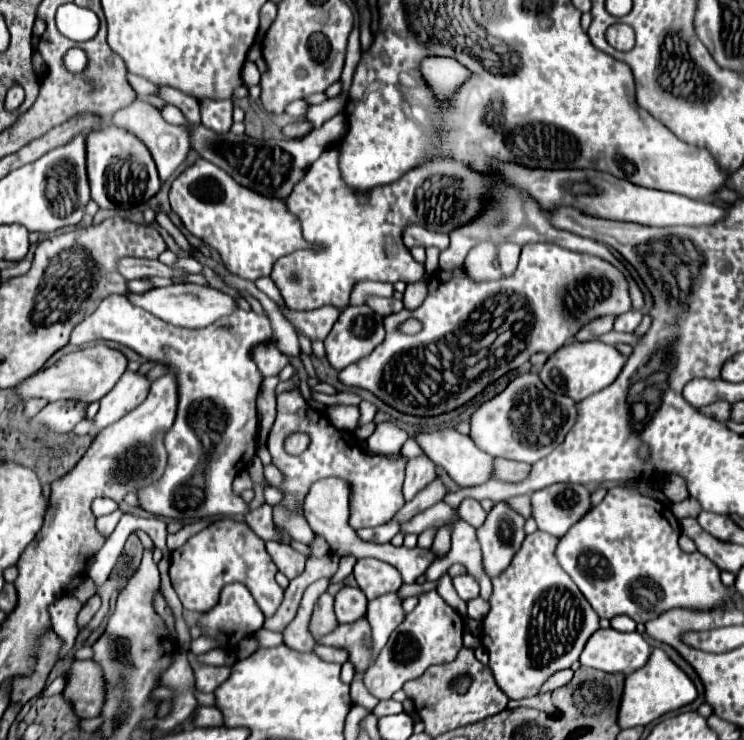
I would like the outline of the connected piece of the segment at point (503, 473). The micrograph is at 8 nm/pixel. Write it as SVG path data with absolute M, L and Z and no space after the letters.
M498 458L496 468L498 468L498 480L502 480L502 482L520 482L520 480L526 480L530 470L532 470L530 464L502 460L502 458Z

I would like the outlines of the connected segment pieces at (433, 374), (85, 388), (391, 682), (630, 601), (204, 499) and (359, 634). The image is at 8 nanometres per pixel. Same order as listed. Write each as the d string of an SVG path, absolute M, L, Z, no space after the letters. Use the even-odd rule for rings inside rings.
M526 244L522 248L518 268L510 278L496 282L476 282L468 276L464 266L458 266L448 272L440 270L438 274L430 276L428 296L424 304L414 312L402 310L398 314L386 316L384 342L374 348L370 356L344 368L338 378L348 388L364 388L372 392L376 398L380 398L402 414L412 414L420 418L440 416L464 406L474 396L478 396L488 384L496 382L510 370L520 368L536 352L544 352L550 356L558 348L562 348L570 338L574 338L576 342L598 340L602 334L612 330L614 316L620 316L628 310L632 310L628 282L622 272L618 272L618 268L614 268L610 262L592 254L572 252L556 244ZM408 318L416 318L418 322L422 322L422 330L418 334L410 336L400 332L400 324L404 324Z
M94 344L80 348L76 352L64 354L56 364L42 368L34 376L26 378L22 384L14 388L16 396L20 400L30 400L30 398L48 398L48 402L56 400L74 400L74 402L84 402L90 404L94 400L104 398L120 380L120 376L126 370L126 356L120 350L108 348L106 344Z
M436 590L420 594L416 608L406 614L404 622L390 634L386 648L378 656L378 664L366 672L364 684L368 692L378 700L388 700L404 686L404 682L422 676L428 666L452 662L462 648L462 634L464 618L454 608L450 608Z
M620 486L608 490L604 500L588 510L568 532L560 538L556 548L556 556L560 566L568 572L580 592L586 596L590 606L600 618L614 618L618 614L626 614L636 622L648 622L654 616L670 608L710 608L710 604L718 604L722 596L726 596L728 588L720 582L720 568L712 564L700 552L686 554L678 546L680 522L672 514L672 510L654 502L646 496L638 496L638 492L626 492Z
M108 296L100 302L98 310L92 316L84 318L70 334L70 344L74 346L84 346L96 340L112 340L124 344L146 360L168 366L176 376L178 414L176 422L164 436L164 446L168 452L166 470L160 480L136 490L140 508L150 514L174 520L200 520L204 516L246 516L250 512L250 506L238 494L234 494L232 482L242 470L246 470L256 452L259 426L256 401L262 384L262 374L252 360L252 349L272 340L272 324L268 312L256 314L254 310L242 308L236 308L232 314L222 318L218 318L220 322L216 320L202 330L174 328L158 320L156 316L142 312L142 308L130 308L124 296Z
M360 618L350 624L338 624L330 634L318 638L318 644L346 648L350 654L350 662L358 668L366 668L366 660L370 660L370 626L366 618Z

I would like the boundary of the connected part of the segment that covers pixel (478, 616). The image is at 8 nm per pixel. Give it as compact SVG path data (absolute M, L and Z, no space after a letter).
M474 598L468 602L468 616L474 620L482 620L488 614L488 602L482 598Z

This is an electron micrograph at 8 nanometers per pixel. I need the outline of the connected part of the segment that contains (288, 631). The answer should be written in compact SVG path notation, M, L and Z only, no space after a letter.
M330 578L319 579L306 588L298 612L283 631L283 641L288 647L295 650L312 651L315 640L309 631L309 622L318 598L329 585Z

